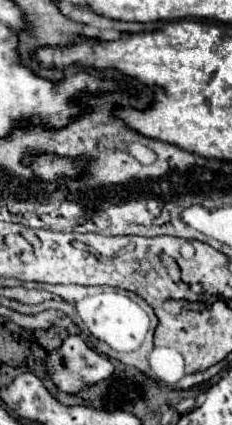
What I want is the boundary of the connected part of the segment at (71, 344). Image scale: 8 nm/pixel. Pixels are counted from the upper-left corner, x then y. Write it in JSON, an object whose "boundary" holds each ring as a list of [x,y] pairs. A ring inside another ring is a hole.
{"boundary":[[[80,335],[64,339],[62,347],[48,357],[52,381],[64,393],[78,393],[82,387],[108,379],[114,365],[108,357],[96,353]]]}

